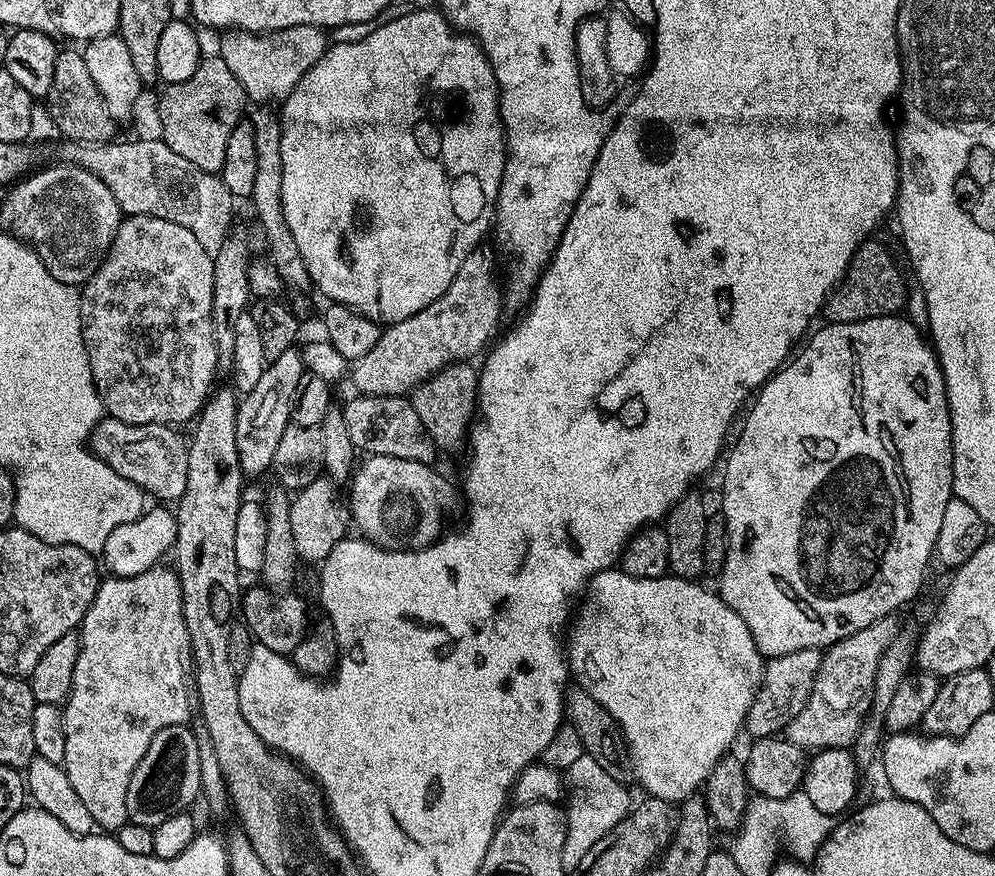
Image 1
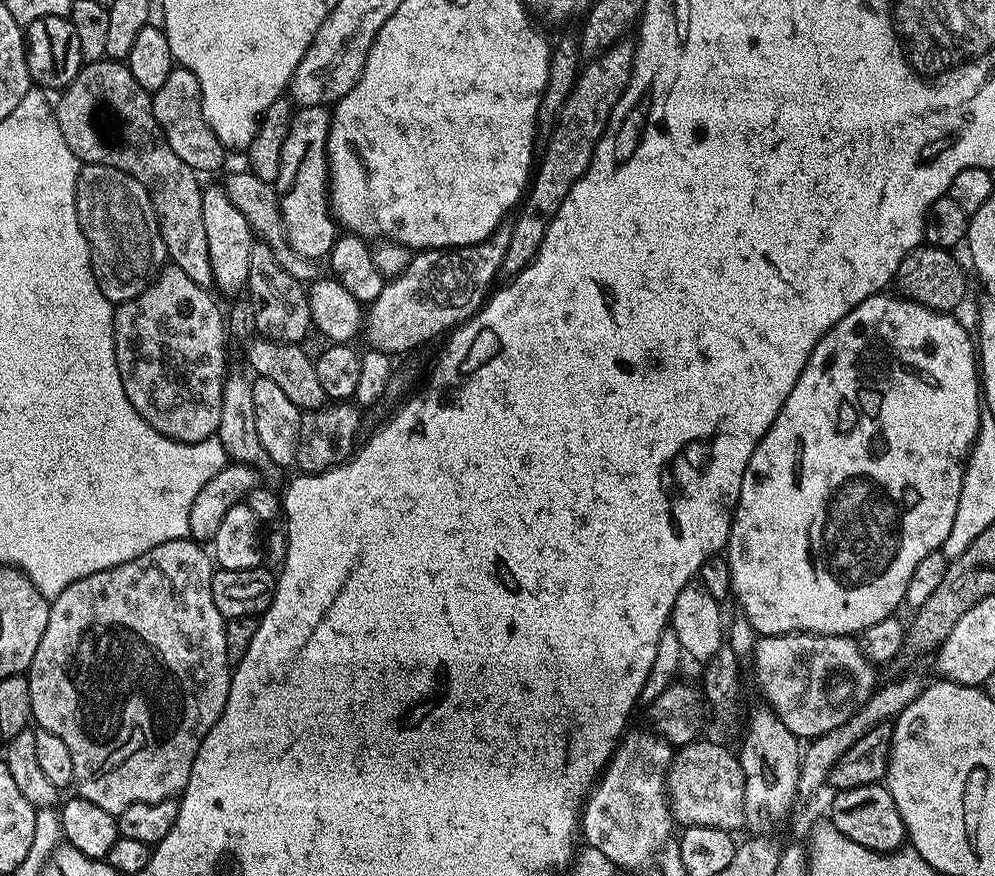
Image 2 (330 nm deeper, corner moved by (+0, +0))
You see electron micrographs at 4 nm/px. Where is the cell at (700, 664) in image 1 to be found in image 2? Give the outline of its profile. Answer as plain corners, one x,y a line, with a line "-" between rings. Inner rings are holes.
787,632
784,636
760,636
754,647
754,657
756,656
756,684
760,687
760,692
764,695
764,700
769,709
774,712
778,719
785,724
799,738
813,738
826,734
827,731
834,730
835,727
842,726
853,714
854,703
865,704
872,696
874,687
877,685
877,669
869,663
860,653
860,645
852,636
818,636
814,632

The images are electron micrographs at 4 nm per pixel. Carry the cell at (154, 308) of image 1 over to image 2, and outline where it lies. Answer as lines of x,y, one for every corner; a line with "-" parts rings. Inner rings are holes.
164,266
142,294
115,305
112,313
118,374
122,378
122,390
126,390
126,398
130,398
130,406
134,406
158,434
183,444
197,444
215,436
222,413
226,320
211,295
209,289
198,286
183,270

